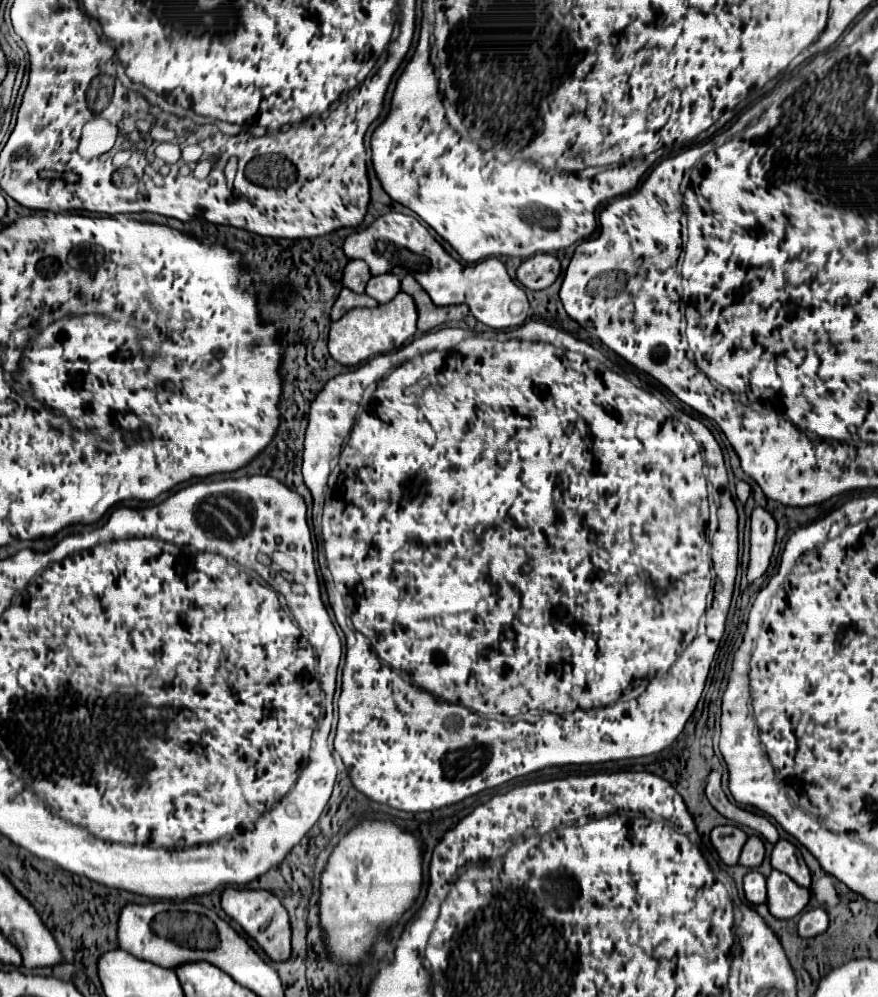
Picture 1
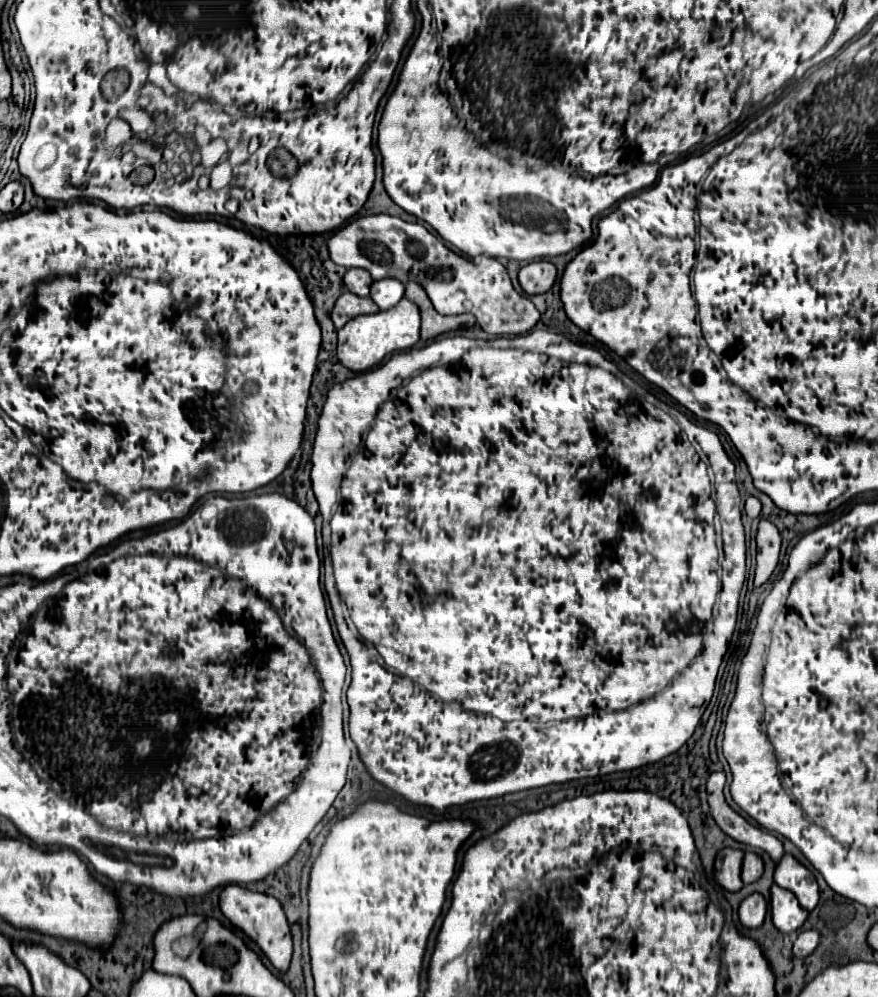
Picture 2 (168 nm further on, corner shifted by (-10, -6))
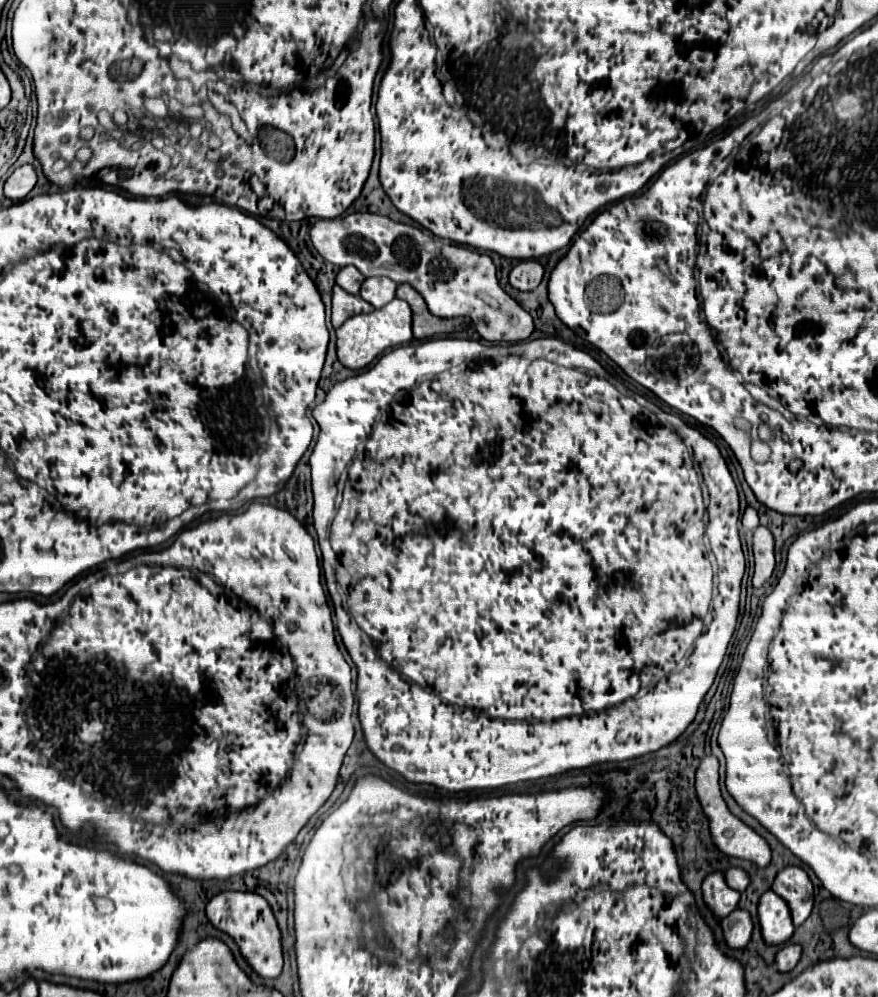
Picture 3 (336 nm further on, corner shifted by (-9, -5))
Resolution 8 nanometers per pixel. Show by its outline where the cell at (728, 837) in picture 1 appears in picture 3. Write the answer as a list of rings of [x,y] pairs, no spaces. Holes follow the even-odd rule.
[[[713,872],[703,880],[703,900],[715,918],[723,920],[737,908],[739,894],[727,886],[723,872]]]

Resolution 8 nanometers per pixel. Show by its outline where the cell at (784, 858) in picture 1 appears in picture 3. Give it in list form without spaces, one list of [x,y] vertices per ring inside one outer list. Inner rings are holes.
[[[783,868],[777,874],[771,890],[787,902],[793,926],[801,926],[809,918],[813,910],[813,884],[803,868]]]

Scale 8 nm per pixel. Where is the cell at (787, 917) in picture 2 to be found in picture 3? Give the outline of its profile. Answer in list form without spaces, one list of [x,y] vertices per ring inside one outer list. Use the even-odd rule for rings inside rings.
[[[767,890],[759,898],[757,906],[757,916],[759,916],[759,926],[761,926],[761,936],[767,946],[779,946],[785,944],[791,934],[793,934],[793,922],[791,922],[791,912],[773,890]]]

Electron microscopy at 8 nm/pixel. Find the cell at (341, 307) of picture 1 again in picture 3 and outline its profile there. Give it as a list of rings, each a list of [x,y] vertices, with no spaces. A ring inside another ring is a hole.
[[[333,286],[333,328],[339,328],[347,318],[355,316],[355,314],[363,314],[363,312],[373,312],[375,308],[365,302],[361,296],[353,296],[349,292],[345,292],[339,286]]]

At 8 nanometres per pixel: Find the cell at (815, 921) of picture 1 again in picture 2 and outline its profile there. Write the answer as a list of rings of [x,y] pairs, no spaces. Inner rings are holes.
[[[816,929],[802,931],[798,935],[798,939],[794,941],[794,955],[796,957],[806,957],[818,947],[818,943],[820,943],[820,933]]]

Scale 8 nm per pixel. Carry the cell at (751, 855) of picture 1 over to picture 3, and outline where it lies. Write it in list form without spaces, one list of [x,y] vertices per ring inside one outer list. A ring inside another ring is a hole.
[[[729,868],[729,870],[725,870],[725,882],[727,882],[729,888],[733,888],[737,892],[743,892],[749,884],[749,876],[741,868]]]

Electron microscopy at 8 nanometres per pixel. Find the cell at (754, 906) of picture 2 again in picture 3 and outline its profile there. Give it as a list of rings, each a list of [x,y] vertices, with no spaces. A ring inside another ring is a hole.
[[[735,910],[731,912],[723,922],[721,922],[721,928],[723,928],[723,938],[725,938],[725,944],[733,950],[741,950],[747,946],[747,942],[751,940],[751,932],[753,932],[753,922],[751,922],[751,916],[749,912],[745,910]]]

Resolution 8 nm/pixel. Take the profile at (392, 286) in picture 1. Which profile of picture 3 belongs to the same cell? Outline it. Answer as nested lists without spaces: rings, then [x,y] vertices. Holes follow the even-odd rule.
[[[367,278],[361,284],[361,296],[375,308],[389,304],[395,298],[395,290],[397,284],[393,284],[389,278]]]

